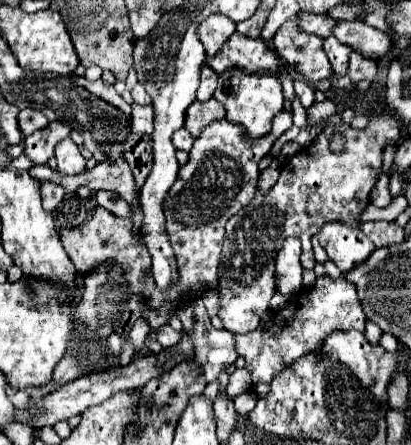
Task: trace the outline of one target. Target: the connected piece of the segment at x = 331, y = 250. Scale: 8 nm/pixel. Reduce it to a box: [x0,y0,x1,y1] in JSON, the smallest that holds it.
[317,221,375,271]

